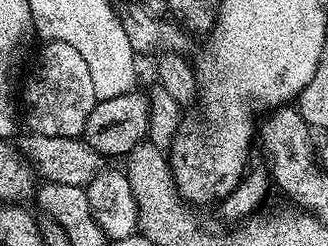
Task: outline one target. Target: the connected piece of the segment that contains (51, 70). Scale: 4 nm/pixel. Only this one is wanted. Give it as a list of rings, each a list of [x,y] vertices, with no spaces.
[[[46,42],[43,47],[30,79],[28,74],[24,82],[24,122],[27,122],[30,125],[27,127],[36,134],[77,138],[88,120],[88,112],[92,112],[95,102],[99,101],[96,88],[92,84],[92,72],[88,72],[88,63],[84,61],[84,56],[80,56],[80,52],[76,52],[76,48],[72,48],[72,44]]]

